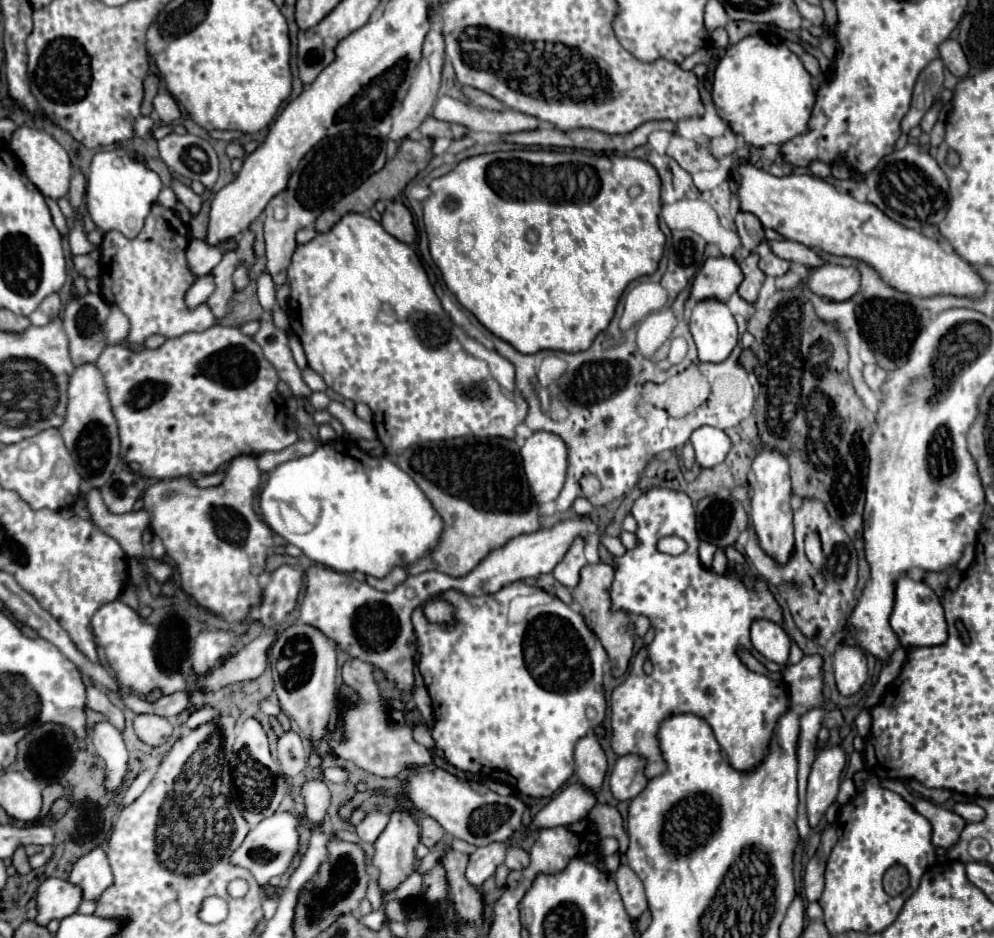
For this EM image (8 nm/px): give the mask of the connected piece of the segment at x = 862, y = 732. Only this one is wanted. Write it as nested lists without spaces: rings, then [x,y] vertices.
[[[863,708],[855,719],[855,726],[860,736],[866,737],[870,732],[871,718],[868,708]]]

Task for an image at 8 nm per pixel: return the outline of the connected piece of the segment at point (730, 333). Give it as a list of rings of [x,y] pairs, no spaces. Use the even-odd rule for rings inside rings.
[[[716,298],[696,302],[690,316],[690,332],[702,362],[726,360],[738,342],[736,320],[730,308]]]

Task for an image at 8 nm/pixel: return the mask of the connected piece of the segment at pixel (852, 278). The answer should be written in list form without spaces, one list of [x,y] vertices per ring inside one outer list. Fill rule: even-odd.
[[[824,264],[810,272],[806,284],[818,296],[830,300],[850,300],[860,288],[860,272],[854,266]]]

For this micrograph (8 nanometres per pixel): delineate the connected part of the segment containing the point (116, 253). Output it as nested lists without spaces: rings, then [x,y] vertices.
[[[162,204],[152,206],[144,228],[136,238],[128,240],[120,232],[104,234],[100,244],[100,292],[110,306],[118,306],[130,320],[128,344],[142,346],[144,340],[154,334],[178,338],[188,332],[204,332],[216,324],[206,304],[192,312],[184,302],[188,288],[196,280],[192,270],[188,270],[188,242],[188,226],[174,210]]]

